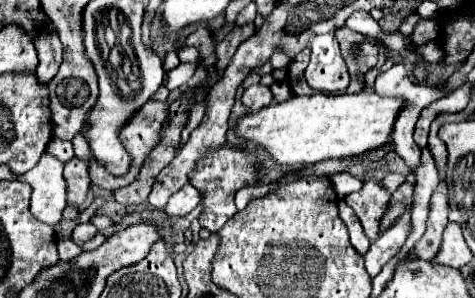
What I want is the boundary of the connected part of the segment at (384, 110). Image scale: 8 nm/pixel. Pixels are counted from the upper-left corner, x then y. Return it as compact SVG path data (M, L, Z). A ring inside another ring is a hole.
M366 87L360 93L342 93L342 95L324 95L324 93L312 93L312 95L292 95L290 99L282 103L268 105L256 113L250 113L242 119L238 119L236 135L244 137L248 141L254 141L256 145L262 145L278 163L320 163L326 159L344 159L362 155L374 149L384 147L392 141L392 129L394 121L398 119L398 113L408 103L400 97L382 97L372 87Z

